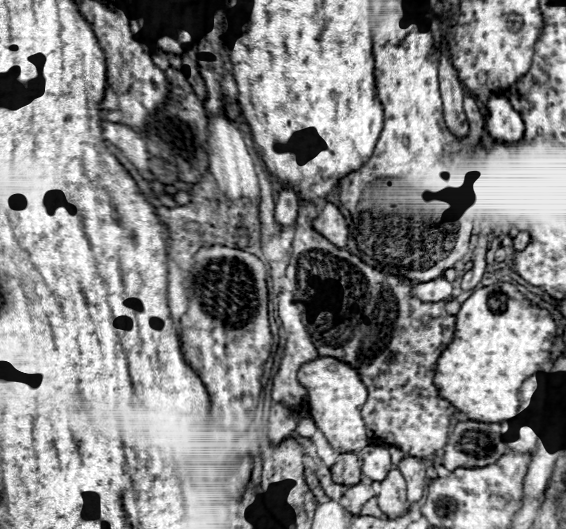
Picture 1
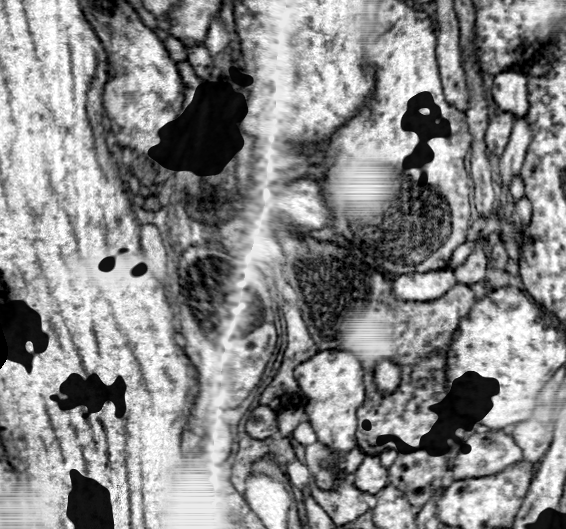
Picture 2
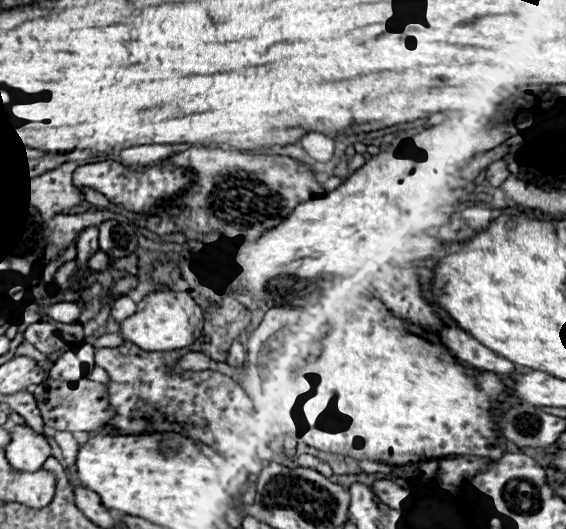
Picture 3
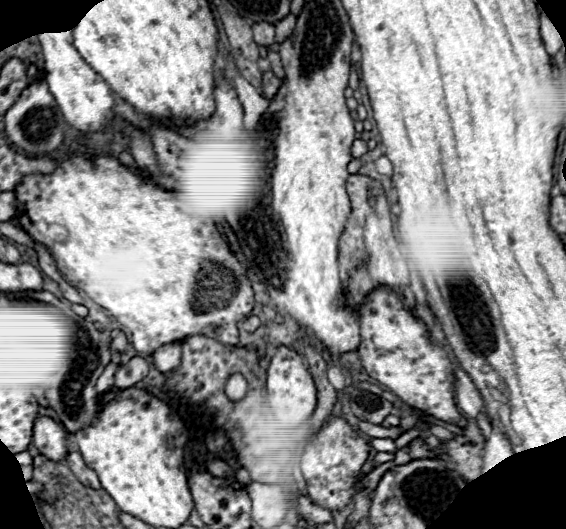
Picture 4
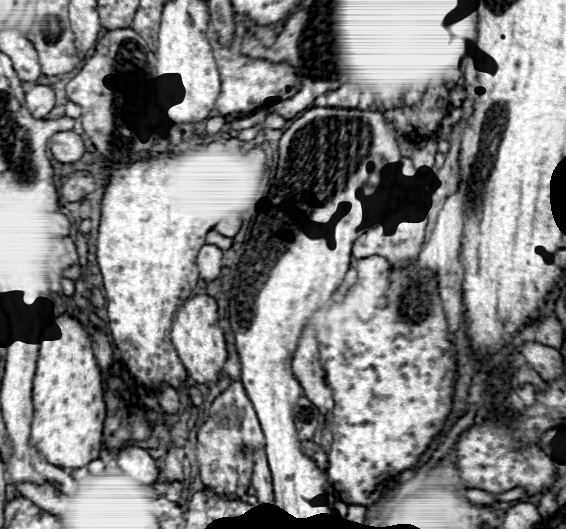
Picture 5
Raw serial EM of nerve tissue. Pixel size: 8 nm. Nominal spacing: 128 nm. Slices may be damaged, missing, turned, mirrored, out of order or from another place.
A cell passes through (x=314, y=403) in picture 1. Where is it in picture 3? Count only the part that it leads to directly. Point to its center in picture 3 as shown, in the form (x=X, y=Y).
(x=164, y=320)

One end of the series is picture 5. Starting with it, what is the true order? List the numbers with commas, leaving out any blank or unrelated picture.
5, 4, 3, 2, 1

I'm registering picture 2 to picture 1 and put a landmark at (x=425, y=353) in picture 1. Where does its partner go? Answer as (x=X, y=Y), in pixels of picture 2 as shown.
(x=430, y=357)

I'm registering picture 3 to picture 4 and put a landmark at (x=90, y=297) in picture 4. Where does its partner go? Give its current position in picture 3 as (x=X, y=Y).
(x=327, y=452)

